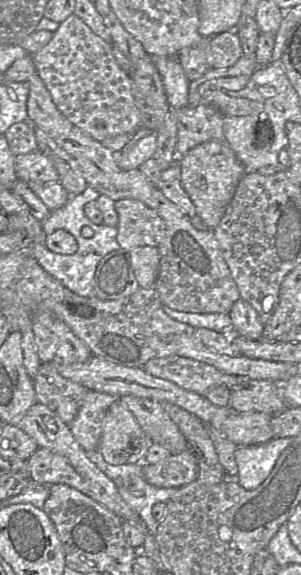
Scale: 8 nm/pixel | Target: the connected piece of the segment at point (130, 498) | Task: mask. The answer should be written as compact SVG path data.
M86 451L88 458L116 485L123 500L144 521L148 532L155 534L158 523L152 516L152 507L167 502L170 491L147 483L143 477L142 462L113 465L108 463L100 451Z

